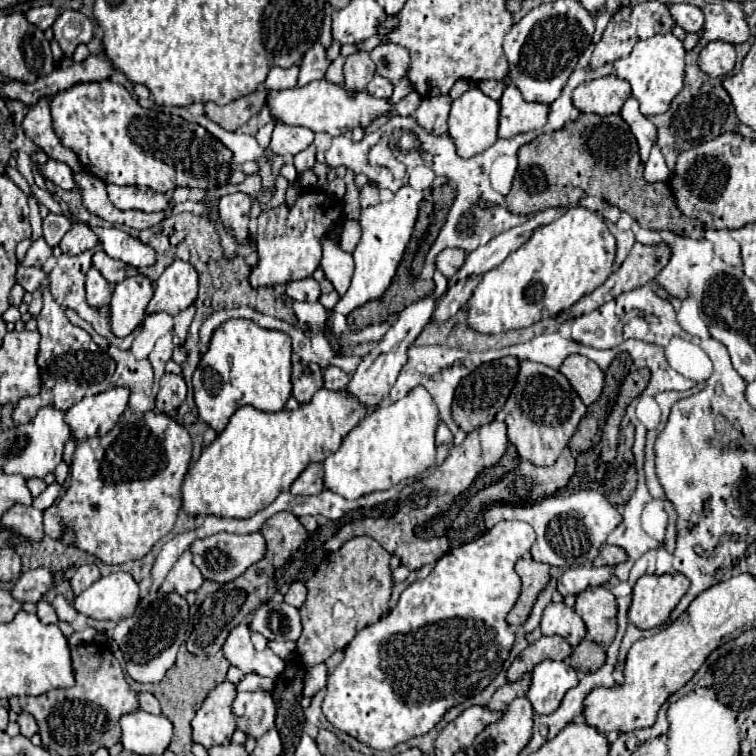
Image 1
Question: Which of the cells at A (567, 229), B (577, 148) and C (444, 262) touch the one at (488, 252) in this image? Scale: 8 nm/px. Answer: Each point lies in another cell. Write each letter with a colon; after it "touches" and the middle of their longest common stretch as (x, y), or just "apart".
A: touches (522, 243)
B: touches (546, 209)
C: touches (459, 268)

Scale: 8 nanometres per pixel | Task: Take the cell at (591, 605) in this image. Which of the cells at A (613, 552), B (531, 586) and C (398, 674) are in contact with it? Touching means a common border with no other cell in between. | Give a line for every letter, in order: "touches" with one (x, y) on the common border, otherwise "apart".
A: apart
B: apart
C: apart

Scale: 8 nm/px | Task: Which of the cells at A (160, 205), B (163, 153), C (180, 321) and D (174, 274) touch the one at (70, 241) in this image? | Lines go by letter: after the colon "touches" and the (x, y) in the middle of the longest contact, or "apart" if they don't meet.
A: apart
B: apart
C: apart
D: apart

